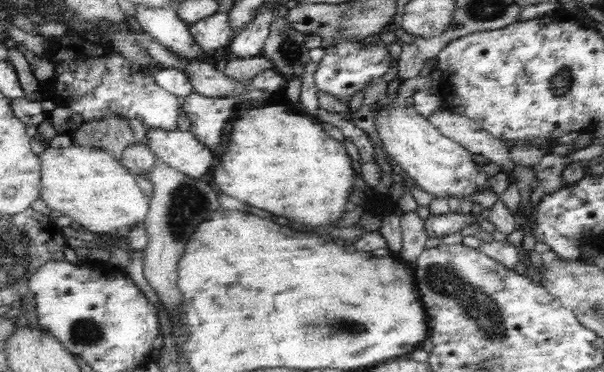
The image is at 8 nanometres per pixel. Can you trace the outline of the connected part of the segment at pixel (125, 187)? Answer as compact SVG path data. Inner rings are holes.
M90 146L46 149L39 155L40 193L44 206L52 212L66 213L86 231L98 235L126 234L138 223L145 223L149 198L140 190L135 175L110 152Z

